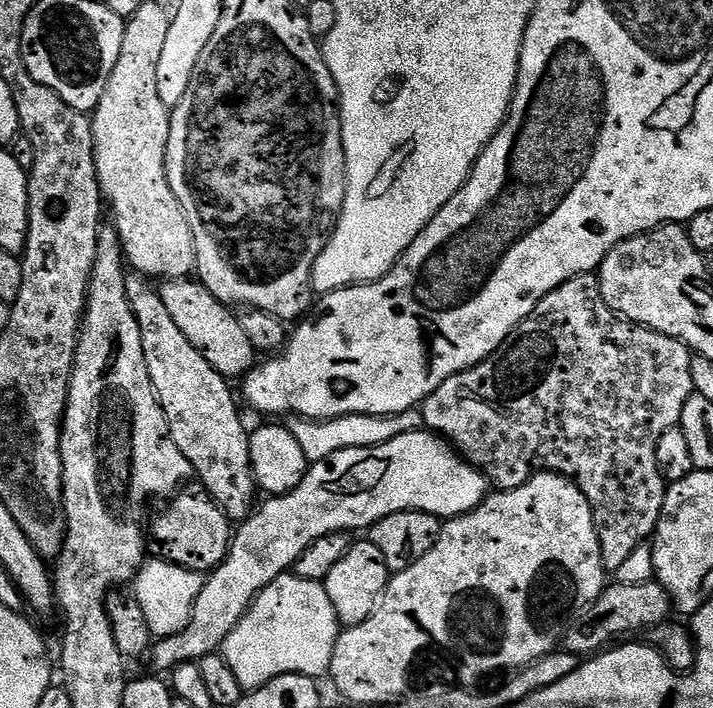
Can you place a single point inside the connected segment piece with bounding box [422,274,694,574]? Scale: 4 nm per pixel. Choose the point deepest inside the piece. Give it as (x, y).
(576, 389)

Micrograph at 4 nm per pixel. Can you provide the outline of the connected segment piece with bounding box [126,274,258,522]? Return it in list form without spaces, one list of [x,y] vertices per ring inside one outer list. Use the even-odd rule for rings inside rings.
[[[139,274],[129,275],[126,279],[126,294],[134,314],[138,318],[138,326],[142,330],[142,350],[146,354],[146,366],[150,370],[150,382],[156,391],[158,402],[166,414],[166,422],[170,426],[170,438],[174,438],[174,446],[186,454],[195,479],[199,481],[213,502],[226,513],[229,521],[240,522],[253,511],[252,495],[257,495],[256,479],[252,477],[250,462],[249,429],[244,429],[244,420],[236,409],[236,400],[232,397],[229,381],[194,346],[186,339],[186,334],[174,326],[174,318],[166,314],[166,306],[162,302],[159,291],[145,277]]]

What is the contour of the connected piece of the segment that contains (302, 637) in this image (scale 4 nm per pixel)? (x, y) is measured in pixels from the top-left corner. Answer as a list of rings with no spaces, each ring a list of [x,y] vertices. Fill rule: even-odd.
[[[285,574],[270,582],[270,586],[266,586],[256,595],[256,601],[250,605],[248,613],[226,638],[222,655],[245,690],[260,688],[282,674],[302,674],[320,678],[320,675],[328,672],[336,637],[341,631],[342,625],[336,618],[334,606],[330,606],[330,594],[326,594],[323,583],[318,580],[307,580],[295,574]]]

